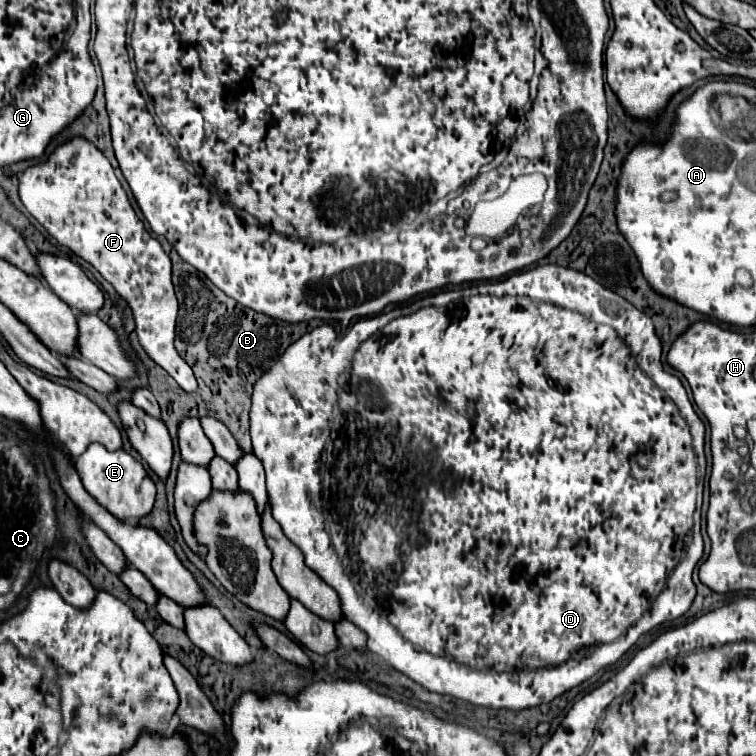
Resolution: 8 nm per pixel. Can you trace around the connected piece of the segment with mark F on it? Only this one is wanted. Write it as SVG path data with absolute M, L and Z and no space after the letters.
M74 138L56 148L48 162L20 174L20 198L26 210L50 232L50 236L90 262L104 280L116 288L134 312L136 334L144 350L182 390L194 392L194 372L174 348L178 300L170 280L170 258L132 210L106 156L88 140Z

